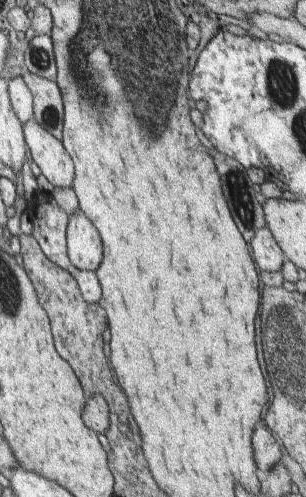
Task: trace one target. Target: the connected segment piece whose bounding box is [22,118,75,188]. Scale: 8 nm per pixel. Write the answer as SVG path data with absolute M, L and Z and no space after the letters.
M35 118L23 125L23 135L32 161L55 187L72 187L75 164L61 140L44 130Z

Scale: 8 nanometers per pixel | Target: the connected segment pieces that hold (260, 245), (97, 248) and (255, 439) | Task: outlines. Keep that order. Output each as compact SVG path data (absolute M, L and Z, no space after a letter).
M262 226L256 236L252 239L251 255L258 266L258 270L266 272L280 272L286 260L284 252L274 240L270 229Z
M80 210L69 216L67 224L67 253L72 264L80 270L96 270L102 260L102 240L94 224Z
M260 423L252 433L253 457L260 475L267 473L283 457L277 438Z

